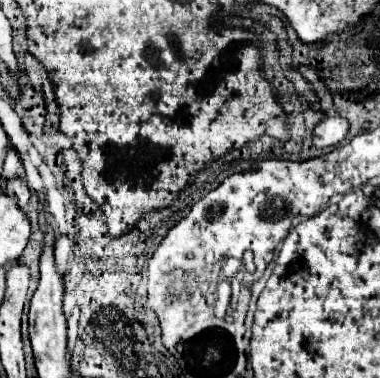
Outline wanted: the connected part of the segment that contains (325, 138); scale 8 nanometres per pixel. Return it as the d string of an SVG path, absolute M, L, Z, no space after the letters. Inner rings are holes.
M341 116L327 118L313 128L313 144L317 148L337 146L345 138L347 130L349 130L349 122L345 118L341 118Z

